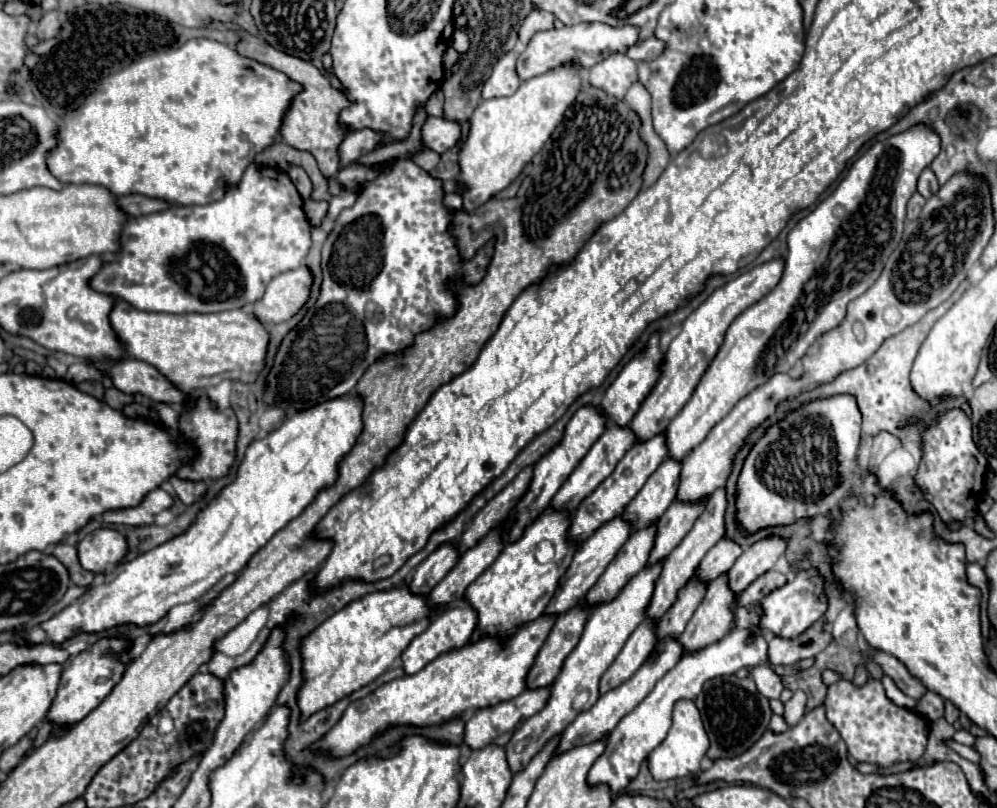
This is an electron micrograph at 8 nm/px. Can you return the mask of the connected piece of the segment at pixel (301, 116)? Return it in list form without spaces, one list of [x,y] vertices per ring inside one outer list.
[[[238,29],[240,33],[240,41],[236,43],[236,51],[248,59],[254,59],[262,65],[268,65],[276,71],[282,71],[284,75],[288,75],[292,81],[302,85],[302,91],[298,95],[294,95],[294,99],[290,101],[290,107],[286,109],[286,115],[282,119],[282,127],[280,127],[280,137],[302,151],[310,151],[316,161],[318,161],[318,169],[320,173],[330,179],[334,177],[334,173],[340,171],[340,161],[338,161],[338,145],[344,139],[344,135],[348,133],[340,123],[338,123],[338,113],[340,109],[344,109],[346,105],[350,105],[350,101],[344,97],[342,91],[332,89],[330,81],[308,61],[302,61],[298,57],[290,57],[274,47],[270,47],[262,37],[250,35],[244,29]]]

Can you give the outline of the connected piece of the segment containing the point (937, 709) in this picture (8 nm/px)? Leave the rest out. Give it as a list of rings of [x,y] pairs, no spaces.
[[[928,691],[928,693],[920,699],[916,711],[918,711],[920,715],[924,715],[926,719],[930,719],[930,721],[940,719],[940,717],[944,717],[944,699],[942,699],[938,693]]]

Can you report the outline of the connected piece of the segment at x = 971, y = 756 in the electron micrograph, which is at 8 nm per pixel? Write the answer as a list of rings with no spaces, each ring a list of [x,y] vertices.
[[[948,741],[948,747],[952,747],[960,757],[964,757],[964,759],[968,759],[968,761],[974,761],[974,763],[978,763],[978,761],[980,761],[978,751],[976,751],[976,749],[972,749],[972,747],[960,745],[960,743],[956,743],[956,741]]]

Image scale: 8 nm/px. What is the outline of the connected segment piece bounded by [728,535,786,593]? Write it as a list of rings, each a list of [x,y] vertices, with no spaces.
[[[778,535],[764,537],[750,545],[734,563],[734,567],[728,571],[730,575],[730,587],[740,593],[744,591],[756,577],[766,573],[774,567],[774,563],[786,553],[786,541]]]

